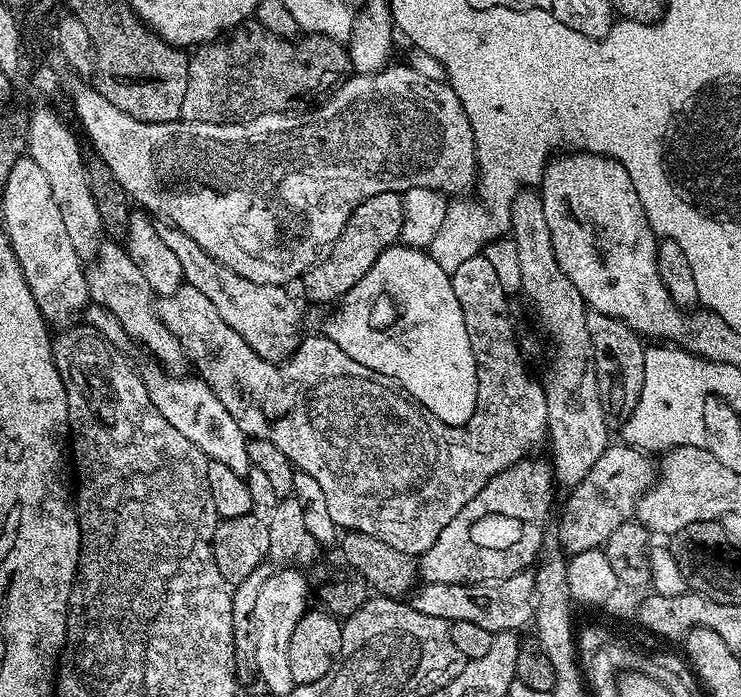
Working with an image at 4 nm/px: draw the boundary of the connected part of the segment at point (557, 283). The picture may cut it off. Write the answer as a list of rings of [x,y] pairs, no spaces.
[[[528,244],[524,246],[524,266],[522,266],[522,296],[532,303],[536,311],[536,320],[548,339],[548,349],[544,352],[544,380],[542,387],[548,411],[547,439],[552,440],[550,463],[555,479],[565,484],[565,489],[576,487],[590,466],[602,458],[607,450],[609,417],[600,401],[600,391],[594,370],[590,330],[586,330],[586,318],[589,307],[584,303],[578,286],[558,266],[554,248],[546,244]]]

